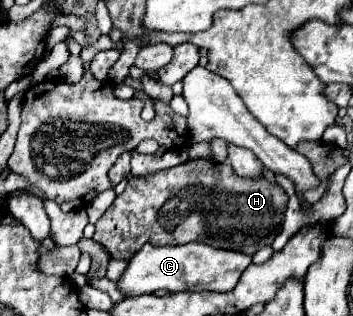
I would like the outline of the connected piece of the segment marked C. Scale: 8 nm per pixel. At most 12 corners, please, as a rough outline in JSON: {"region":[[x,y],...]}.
{"region":[[202,242],[144,244],[126,296],[228,292],[252,258]]}

